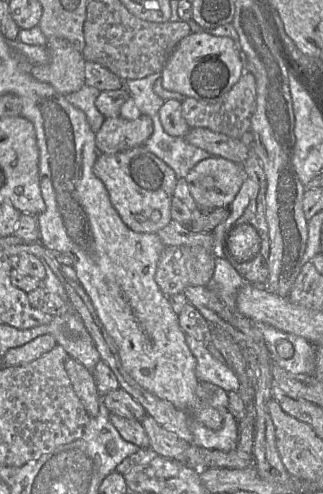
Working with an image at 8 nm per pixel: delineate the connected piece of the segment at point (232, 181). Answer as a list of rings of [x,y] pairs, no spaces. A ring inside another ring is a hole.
[[[215,156],[200,161],[185,179],[201,210],[229,208],[245,180],[241,165]]]

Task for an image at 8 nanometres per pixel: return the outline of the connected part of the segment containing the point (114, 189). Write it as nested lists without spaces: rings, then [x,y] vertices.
[[[143,146],[111,155],[99,154],[93,172],[104,184],[122,221],[134,232],[157,233],[172,220],[171,201],[177,177],[164,161]]]

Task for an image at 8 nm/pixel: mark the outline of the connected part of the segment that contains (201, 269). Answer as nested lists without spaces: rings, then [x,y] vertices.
[[[165,246],[160,254],[156,282],[169,298],[191,286],[211,287],[215,255],[200,246]]]

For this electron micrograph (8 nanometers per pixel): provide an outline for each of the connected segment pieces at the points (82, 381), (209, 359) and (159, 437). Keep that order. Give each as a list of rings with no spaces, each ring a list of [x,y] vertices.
[[[69,357],[65,369],[72,387],[91,418],[99,414],[100,393],[93,374],[80,362]]]
[[[185,335],[185,338],[197,362],[195,370],[197,379],[219,386],[227,393],[238,393],[240,383],[234,371],[226,363],[215,359],[207,346],[191,336]]]
[[[148,414],[141,424],[148,435],[150,448],[157,453],[157,456],[176,460],[190,446],[188,442],[160,426]]]

